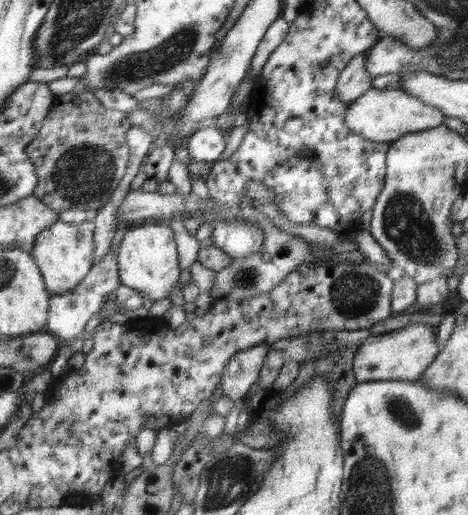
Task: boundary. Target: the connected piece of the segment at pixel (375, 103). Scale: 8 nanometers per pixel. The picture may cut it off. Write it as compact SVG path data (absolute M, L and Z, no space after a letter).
M369 89L355 99L344 114L344 125L355 134L379 142L393 142L399 137L412 132L434 129L445 124L446 116L437 107L425 104L404 90Z

